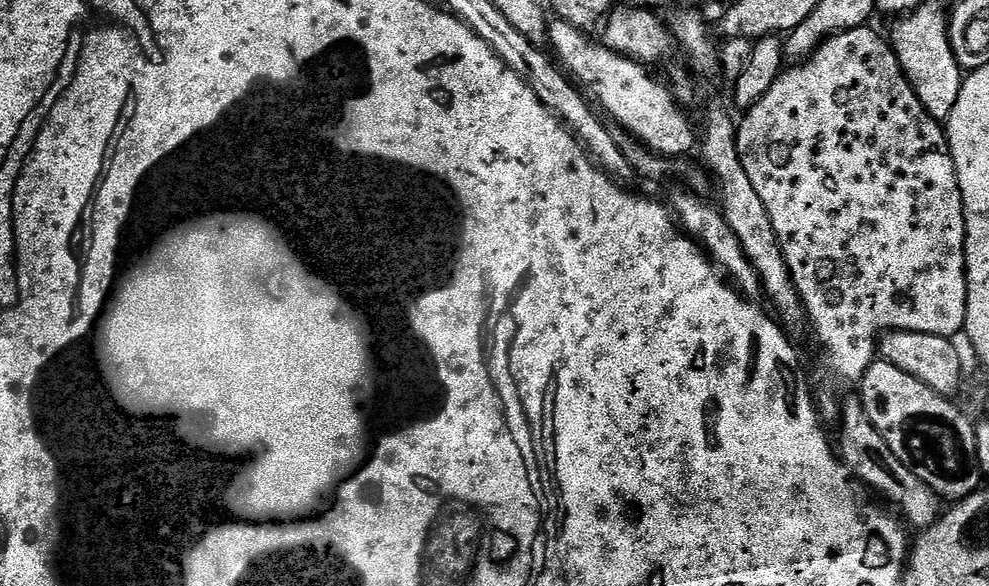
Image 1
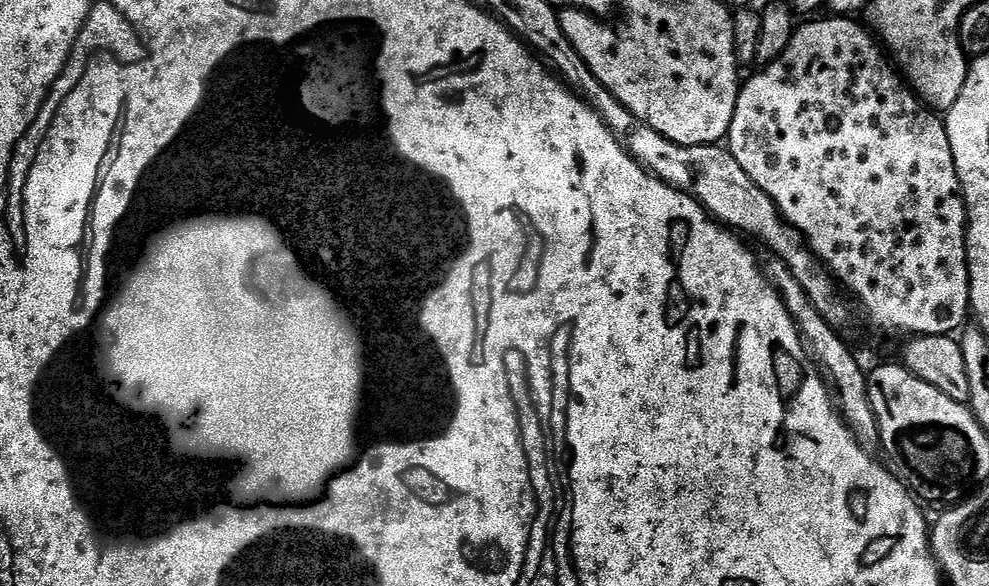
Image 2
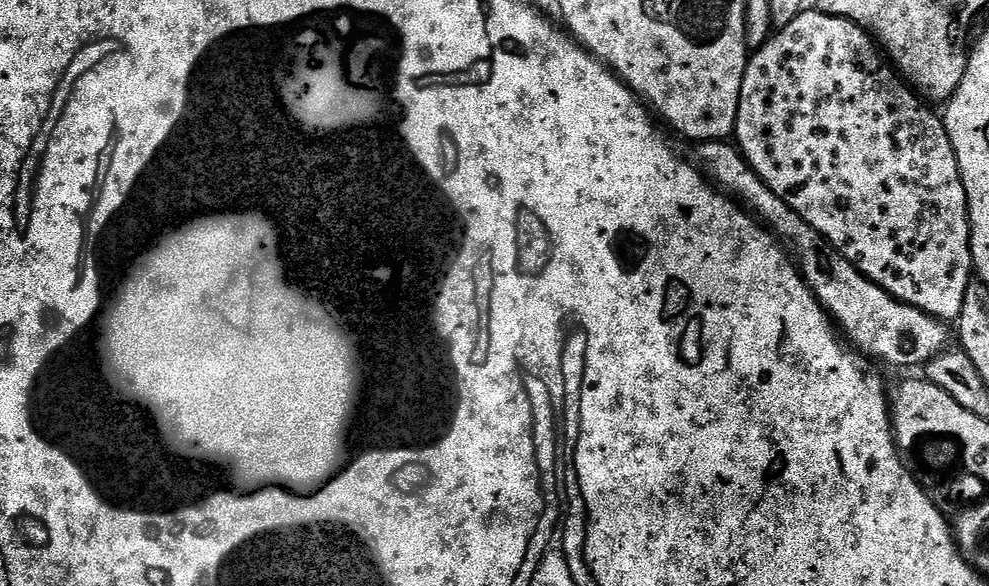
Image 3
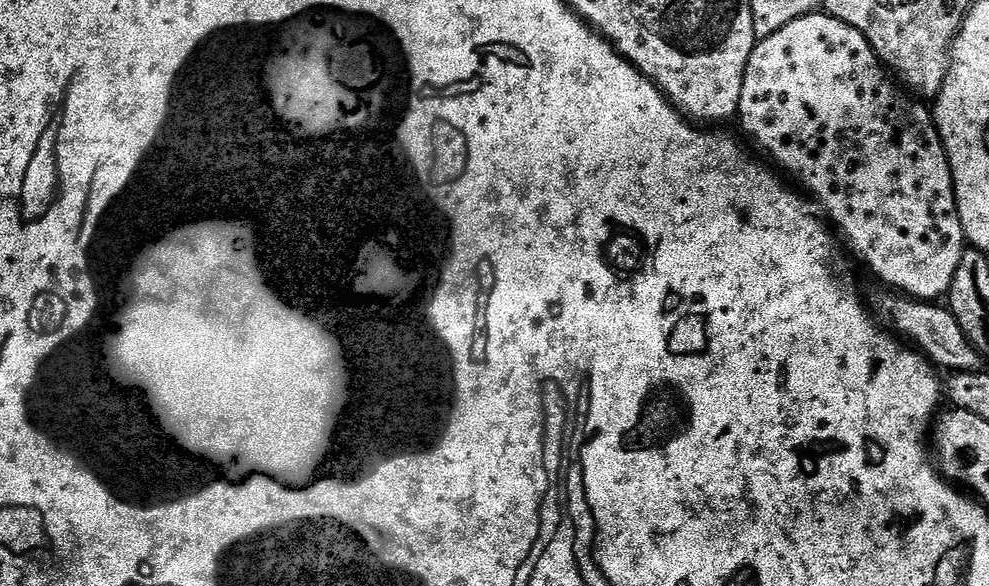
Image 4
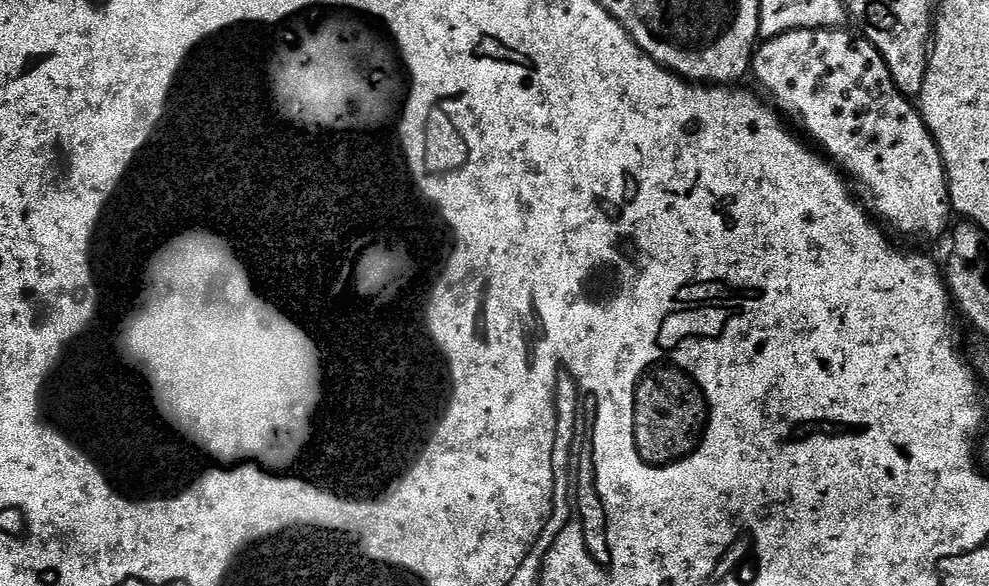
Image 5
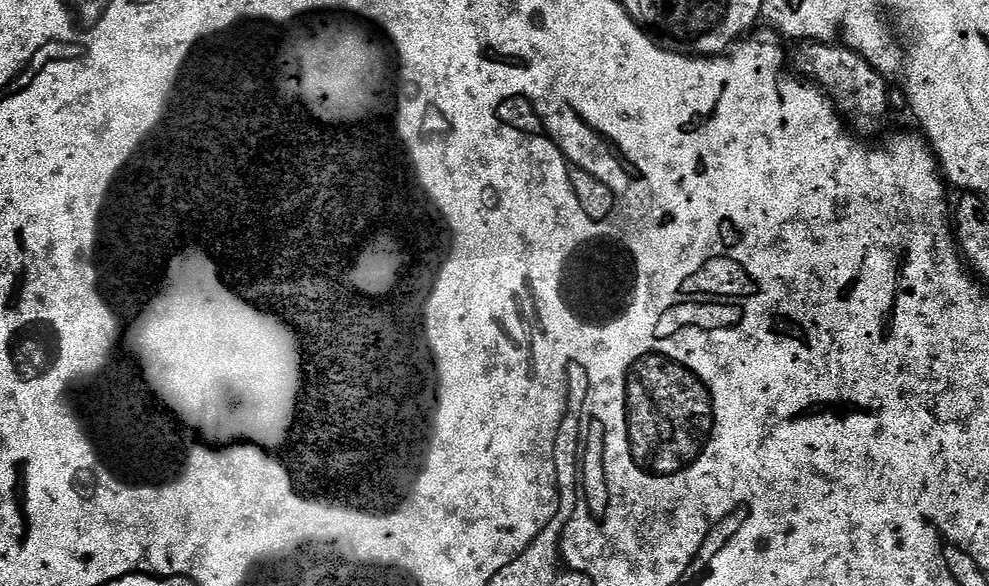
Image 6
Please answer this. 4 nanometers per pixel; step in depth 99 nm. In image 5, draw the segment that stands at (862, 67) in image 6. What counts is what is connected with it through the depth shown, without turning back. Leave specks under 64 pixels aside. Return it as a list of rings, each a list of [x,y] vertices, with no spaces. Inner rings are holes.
[[[844,26],[839,28],[799,28],[798,30],[787,32],[781,36],[765,39],[763,43],[755,49],[750,69],[751,75],[753,77],[756,75],[756,80],[760,83],[761,88],[759,88],[759,91],[763,93],[789,121],[797,120],[797,122],[804,127],[805,133],[803,132],[803,135],[807,137],[831,163],[835,164],[849,181],[851,181],[855,191],[858,193],[859,199],[863,201],[867,211],[871,213],[877,221],[883,222],[893,233],[895,233],[894,231],[901,232],[904,236],[936,236],[939,232],[945,231],[944,233],[947,233],[950,228],[948,219],[953,219],[954,216],[952,202],[948,199],[948,175],[944,169],[942,154],[938,150],[938,146],[934,142],[934,138],[930,134],[926,122],[920,116],[919,107],[917,107],[909,97],[902,95],[898,90],[898,86],[894,82],[894,78],[890,74],[890,70],[886,66],[886,62],[882,58],[882,54],[879,50],[877,50],[866,37],[857,34],[855,31],[852,31],[853,33],[847,32],[846,29],[847,27]]]

